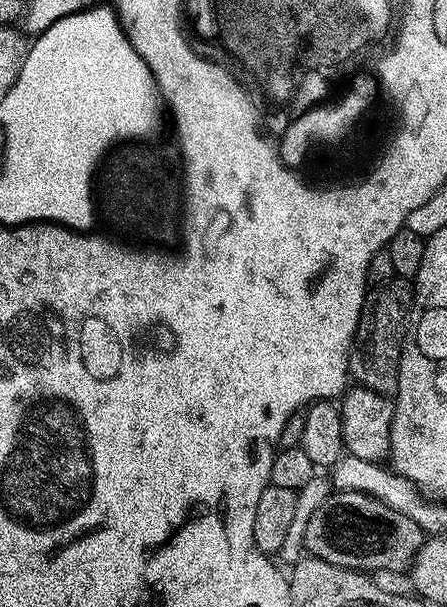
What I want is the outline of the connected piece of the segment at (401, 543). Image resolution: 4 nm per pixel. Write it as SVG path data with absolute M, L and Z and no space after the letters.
M333 491L323 507L311 515L305 547L312 556L332 565L376 575L408 570L426 540L427 534L415 519L407 519L387 503L359 491Z

